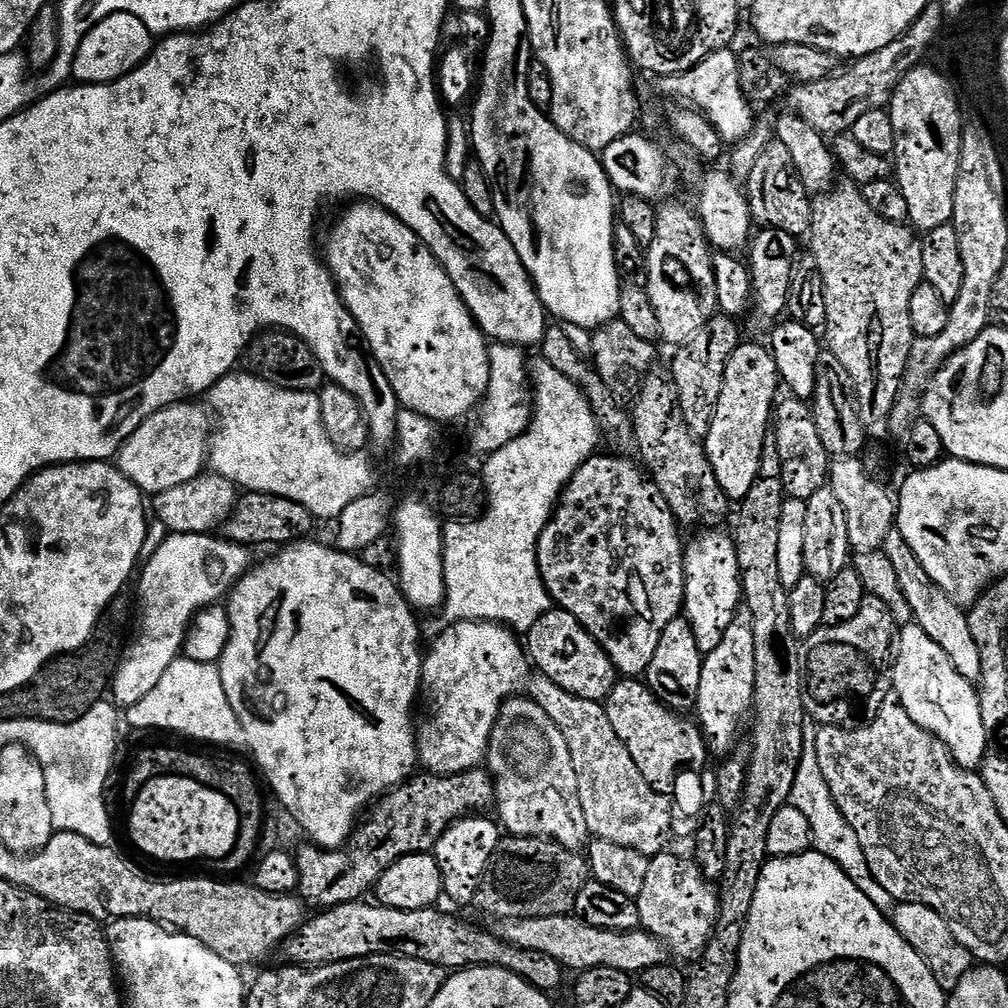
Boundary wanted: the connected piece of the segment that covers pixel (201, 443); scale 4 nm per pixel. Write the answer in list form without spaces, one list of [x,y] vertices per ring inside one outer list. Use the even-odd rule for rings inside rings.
[[[181,402],[179,404],[172,404],[168,408],[158,410],[150,418],[146,418],[146,422],[142,422],[142,426],[138,426],[138,430],[134,430],[134,434],[130,434],[130,438],[120,448],[118,453],[118,467],[122,475],[127,476],[130,482],[134,482],[136,487],[145,494],[155,494],[162,490],[170,490],[170,486],[182,486],[182,482],[190,482],[196,476],[201,475],[205,471],[208,464],[208,450],[210,447],[210,424],[208,428],[209,413],[199,408],[198,405],[192,404],[193,402]]]

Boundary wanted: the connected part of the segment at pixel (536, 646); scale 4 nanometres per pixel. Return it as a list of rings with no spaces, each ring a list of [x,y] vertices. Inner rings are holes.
[[[559,606],[551,612],[542,614],[538,622],[526,634],[526,651],[531,663],[540,667],[543,675],[549,676],[562,690],[587,700],[607,701],[616,685],[618,673],[606,650],[590,633],[570,614]]]

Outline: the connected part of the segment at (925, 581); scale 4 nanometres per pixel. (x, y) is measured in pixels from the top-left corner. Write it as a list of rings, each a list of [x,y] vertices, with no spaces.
[[[894,530],[886,537],[882,545],[882,551],[890,558],[890,562],[894,562],[894,570],[898,574],[900,588],[903,590],[904,597],[912,610],[912,620],[919,624],[922,630],[926,630],[930,634],[930,638],[934,638],[934,642],[938,642],[938,646],[942,646],[942,650],[946,650],[948,657],[954,662],[954,666],[958,670],[958,674],[962,674],[967,680],[973,682],[979,681],[983,677],[983,662],[980,657],[980,647],[978,642],[974,640],[974,634],[970,630],[970,622],[968,621],[968,612],[961,605],[953,600],[952,595],[948,593],[947,587],[938,585],[932,581],[932,572],[920,565],[920,559],[912,553],[912,547],[904,540],[904,536],[899,530]]]

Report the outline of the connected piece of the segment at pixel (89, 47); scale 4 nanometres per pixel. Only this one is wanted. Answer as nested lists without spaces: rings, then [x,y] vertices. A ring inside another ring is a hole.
[[[119,12],[110,14],[98,22],[82,38],[78,46],[78,54],[72,67],[73,77],[80,84],[115,84],[126,74],[130,74],[138,65],[143,64],[152,53],[154,34],[134,14]]]

